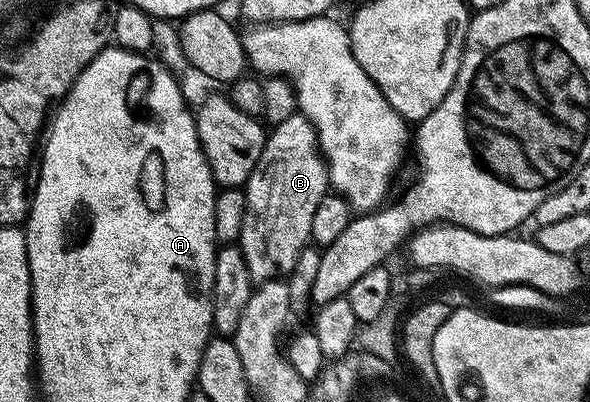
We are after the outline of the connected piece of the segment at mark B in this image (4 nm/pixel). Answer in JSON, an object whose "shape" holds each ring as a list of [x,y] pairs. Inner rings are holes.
{"shape":[[[299,111],[268,130],[263,155],[259,155],[259,163],[255,163],[255,171],[251,171],[243,188],[247,211],[243,215],[243,231],[239,244],[243,257],[247,259],[247,271],[251,271],[251,279],[260,283],[287,275],[295,267],[299,251],[303,251],[310,244],[311,222],[315,211],[331,189],[329,167],[321,152],[321,144],[317,141],[315,127]]]}

